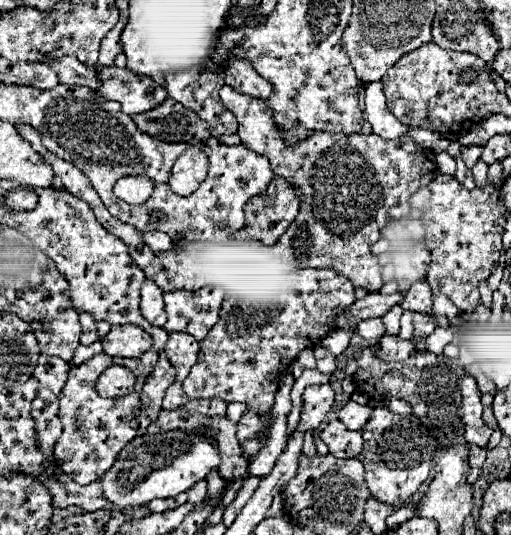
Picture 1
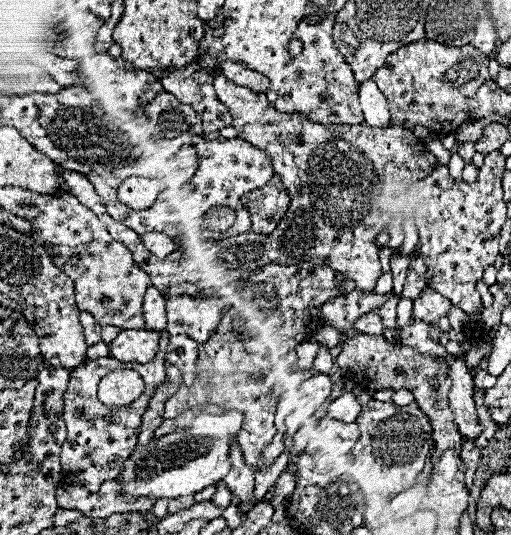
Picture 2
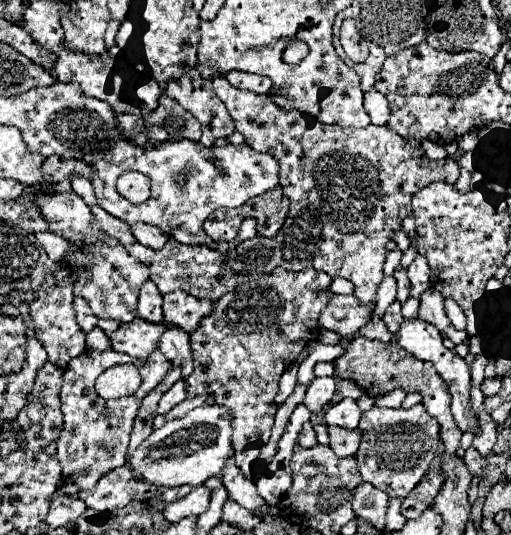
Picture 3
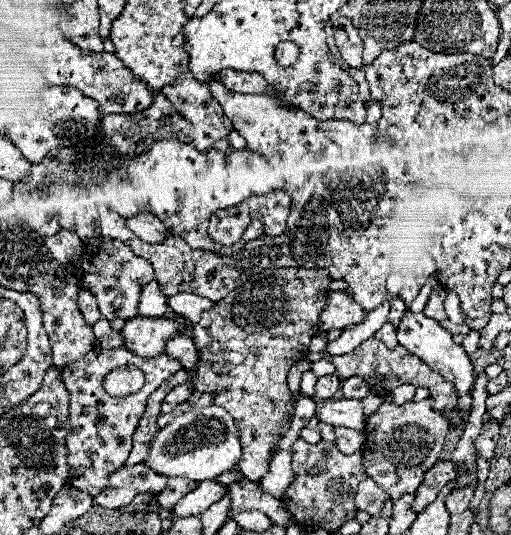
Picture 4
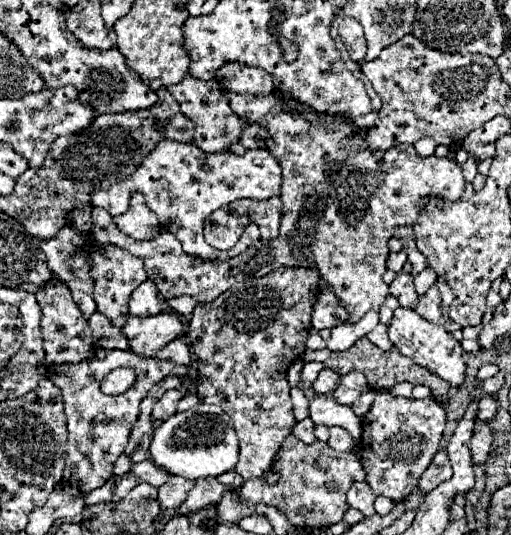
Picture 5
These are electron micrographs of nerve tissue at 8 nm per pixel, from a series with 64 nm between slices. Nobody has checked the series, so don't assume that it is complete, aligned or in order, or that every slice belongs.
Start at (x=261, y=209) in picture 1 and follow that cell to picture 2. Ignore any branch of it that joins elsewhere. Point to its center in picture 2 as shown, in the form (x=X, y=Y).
(x=268, y=205)

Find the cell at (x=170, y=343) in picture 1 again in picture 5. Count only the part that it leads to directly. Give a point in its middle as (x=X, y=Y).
(x=178, y=353)

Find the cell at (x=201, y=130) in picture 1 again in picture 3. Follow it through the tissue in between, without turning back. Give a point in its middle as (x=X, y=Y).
(x=169, y=123)

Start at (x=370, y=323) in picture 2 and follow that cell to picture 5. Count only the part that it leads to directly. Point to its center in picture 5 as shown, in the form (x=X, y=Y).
(x=379, y=337)

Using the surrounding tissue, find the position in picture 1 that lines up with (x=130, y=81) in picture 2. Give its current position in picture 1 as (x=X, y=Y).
(x=134, y=87)

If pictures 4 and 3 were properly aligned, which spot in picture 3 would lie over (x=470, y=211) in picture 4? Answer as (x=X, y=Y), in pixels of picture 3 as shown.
(x=465, y=212)

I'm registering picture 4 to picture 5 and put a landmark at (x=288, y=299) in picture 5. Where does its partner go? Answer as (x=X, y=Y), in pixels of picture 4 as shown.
(x=293, y=298)

